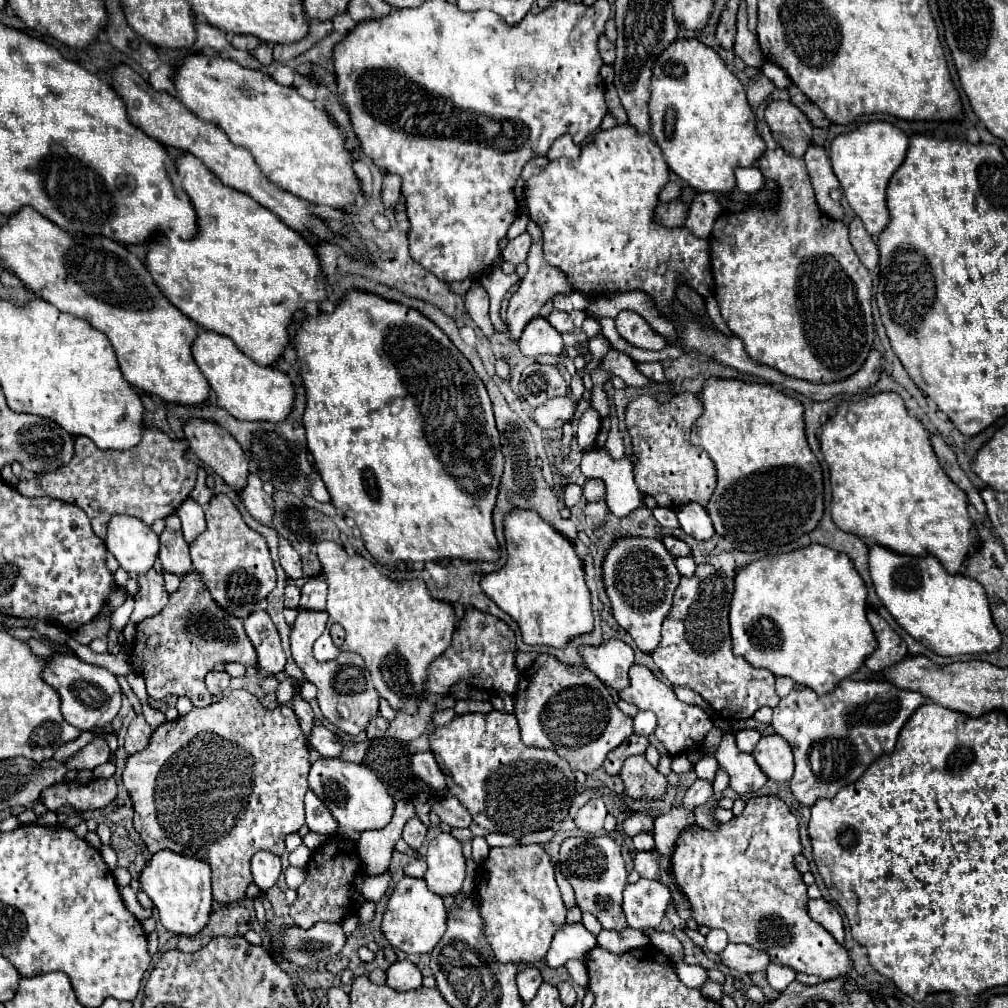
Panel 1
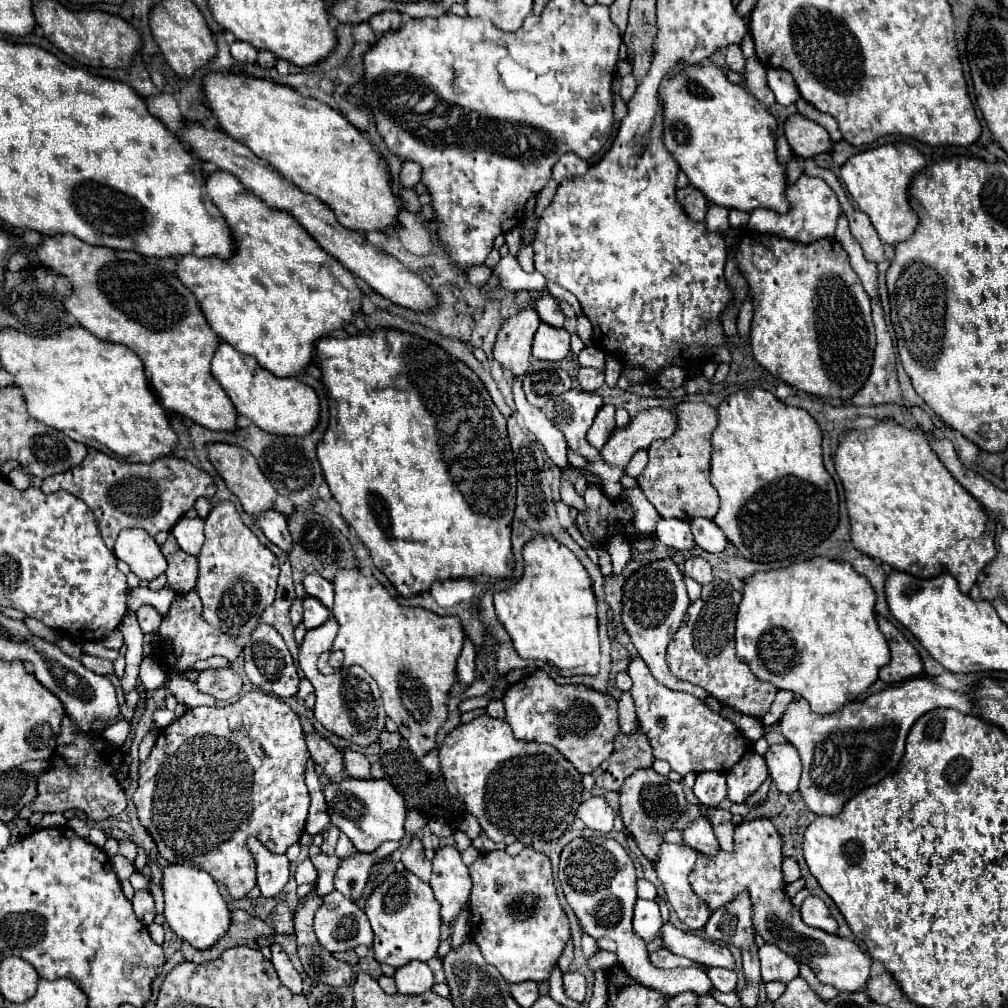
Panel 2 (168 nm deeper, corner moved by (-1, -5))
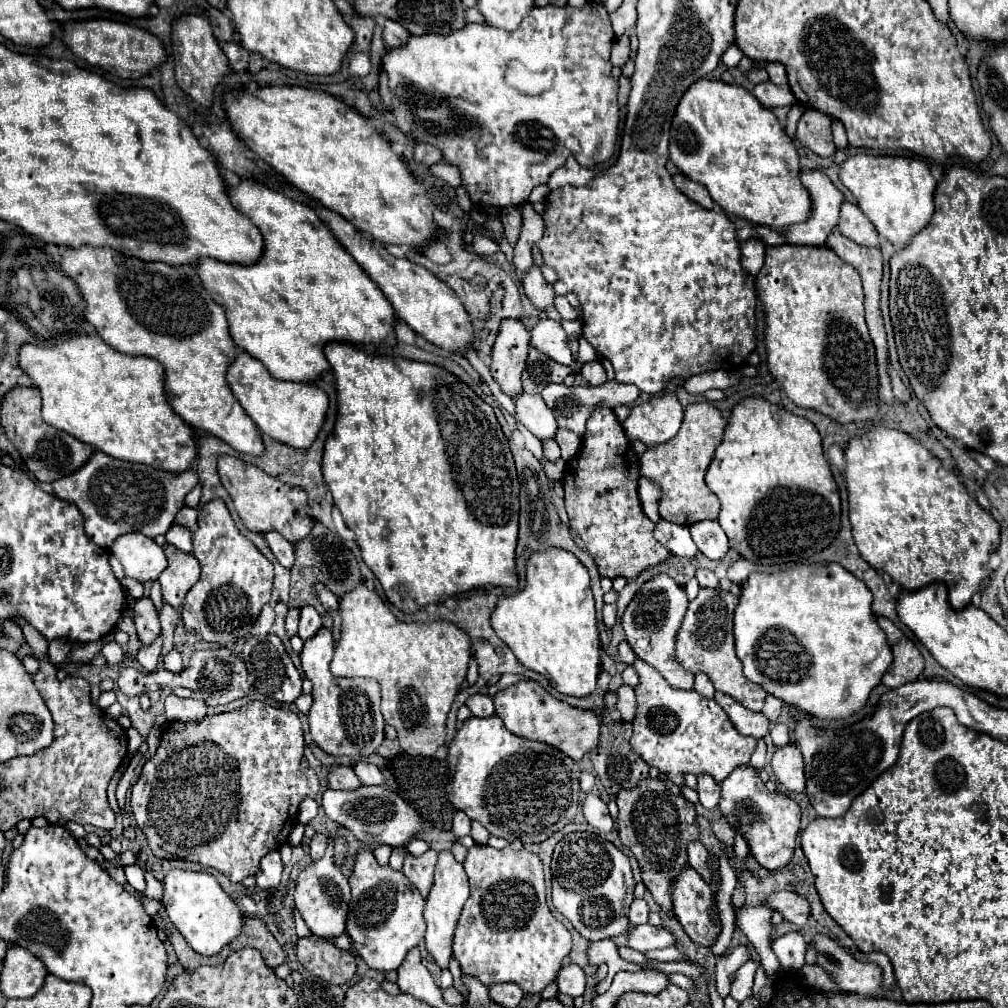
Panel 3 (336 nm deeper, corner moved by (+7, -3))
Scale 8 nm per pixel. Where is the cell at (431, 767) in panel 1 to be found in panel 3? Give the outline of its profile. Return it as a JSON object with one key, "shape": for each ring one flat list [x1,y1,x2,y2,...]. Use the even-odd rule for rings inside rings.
{"shape":[[359,583,359,587,339,597,341,635,335,643,331,673,337,677,373,677,381,685,381,713,385,723,395,727,401,749,413,757,433,757,437,747,445,743,445,719,449,707,465,679,467,663,471,657,469,637,451,621,431,623,403,623,381,601,377,591]]}

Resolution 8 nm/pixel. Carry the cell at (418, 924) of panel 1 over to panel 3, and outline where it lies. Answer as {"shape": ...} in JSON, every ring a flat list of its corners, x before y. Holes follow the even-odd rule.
{"shape":[[363,847,355,859,351,883,351,915,347,915,347,935,353,939,355,953,377,971,399,969,405,955,423,941,425,899,415,891,403,871,381,867,373,853]]}

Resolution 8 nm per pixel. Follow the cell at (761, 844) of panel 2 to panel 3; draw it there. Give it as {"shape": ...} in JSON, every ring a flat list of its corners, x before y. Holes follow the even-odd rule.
{"shape":[[815,935,815,941,811,943,813,949,817,951,817,965,829,973,829,977,837,983,839,989,847,993,857,993,857,995,881,995,881,967,875,963,861,963,857,961,845,947,841,947,837,941,833,941,827,935]]}

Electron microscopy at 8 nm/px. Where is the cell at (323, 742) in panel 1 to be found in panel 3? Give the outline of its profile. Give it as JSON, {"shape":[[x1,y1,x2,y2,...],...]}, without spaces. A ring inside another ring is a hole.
{"shape":[[359,761,353,765,353,771,363,785,383,785,383,775,381,775,379,767,375,767,371,763]]}

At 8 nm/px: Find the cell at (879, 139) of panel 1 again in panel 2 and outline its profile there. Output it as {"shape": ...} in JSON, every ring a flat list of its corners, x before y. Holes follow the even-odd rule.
{"shape":[[887,143,853,155,841,167,841,177,851,199,863,213,869,215,883,243,897,245,911,237,919,225,919,217,909,205,909,185,913,177,925,169,925,165,925,157,915,147,905,143]]}

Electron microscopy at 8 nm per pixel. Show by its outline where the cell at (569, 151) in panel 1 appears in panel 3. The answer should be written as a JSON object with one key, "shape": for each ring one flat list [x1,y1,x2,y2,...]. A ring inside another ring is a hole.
{"shape":[[567,159,563,167,555,169,549,177,549,189,559,189,565,185,585,185,593,179,593,171,579,165,575,159]]}

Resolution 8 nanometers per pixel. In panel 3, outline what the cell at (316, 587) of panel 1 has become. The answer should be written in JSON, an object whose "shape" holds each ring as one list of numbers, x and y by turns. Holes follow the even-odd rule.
{"shape":[[309,605,303,607,301,609,301,619,299,619,299,633,297,635,305,641,311,635,315,635,319,627,321,627,321,617,319,617,317,609,315,607,309,607]]}

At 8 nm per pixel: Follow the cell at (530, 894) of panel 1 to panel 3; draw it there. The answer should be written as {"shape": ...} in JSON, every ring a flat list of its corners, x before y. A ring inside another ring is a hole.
{"shape":[[475,845,469,849,463,861,465,873,471,885,471,897,467,899,453,937,453,955,461,963,461,969,477,975,485,985,517,983,525,993,541,993,545,985,557,979,563,959,571,951,571,933,555,919,545,901,545,879,541,859,525,849,493,849,489,845]]}

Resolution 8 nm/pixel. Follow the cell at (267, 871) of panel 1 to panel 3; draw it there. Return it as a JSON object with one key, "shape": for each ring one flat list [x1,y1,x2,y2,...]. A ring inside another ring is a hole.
{"shape":[[279,851,269,853,261,859,259,871,257,871,257,887,261,889,273,889,279,885,281,881,281,873,283,873,283,861,279,857]]}

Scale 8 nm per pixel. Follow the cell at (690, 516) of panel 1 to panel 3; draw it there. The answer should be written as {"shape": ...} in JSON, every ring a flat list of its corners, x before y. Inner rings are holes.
{"shape":[[717,521,693,523,693,525,689,525,689,531,691,531,691,537,693,537,695,545,699,547,699,551,703,555,707,555,709,559,721,559,727,553,729,541]]}

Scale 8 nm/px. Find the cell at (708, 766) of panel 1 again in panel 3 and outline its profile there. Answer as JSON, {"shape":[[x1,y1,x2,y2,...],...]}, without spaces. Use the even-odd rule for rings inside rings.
{"shape":[[697,775,697,789,695,791,699,793,699,803,705,809,717,807,721,787,719,787,719,783,715,783,715,779,711,779,711,775]]}

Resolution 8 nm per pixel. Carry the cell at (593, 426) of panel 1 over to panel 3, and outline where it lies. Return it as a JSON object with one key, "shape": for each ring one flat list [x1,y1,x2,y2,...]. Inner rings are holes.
{"shape":[[601,407,595,411,595,415,591,415,587,419,587,431,583,437,581,451,575,455,575,459,568,461,566,466,562,484,565,489,565,509,571,519,569,525,573,531,577,531,579,539,585,543,587,551,593,555,593,559,599,567,599,573,603,577,613,579,613,577,623,575,627,579,633,579,645,567,661,563,663,559,667,559,671,555,667,551,667,547,663,547,659,541,655,541,655,537,651,535,651,527,655,523,651,523,641,511,641,503,637,497,639,459,635,457,627,437,623,435,623,429,611,409]]}

